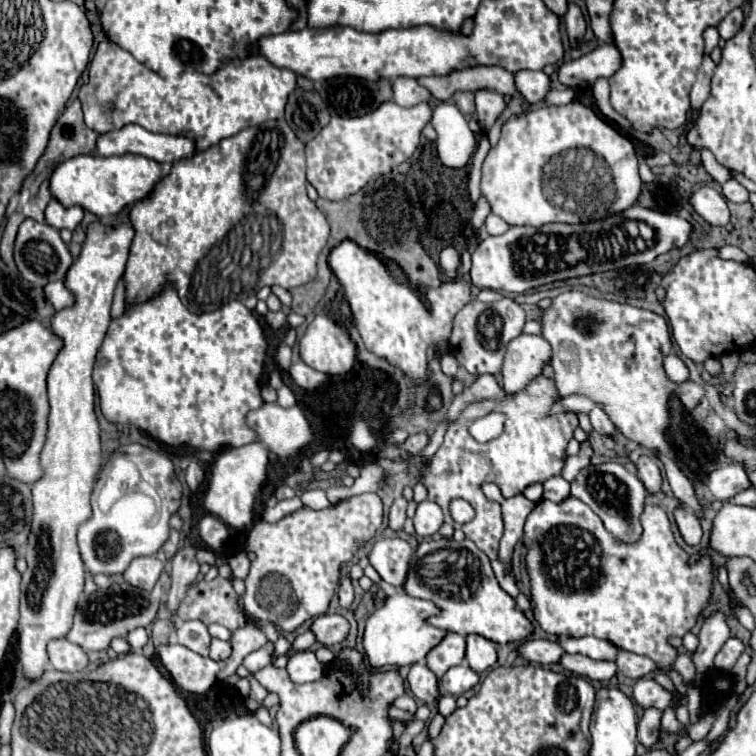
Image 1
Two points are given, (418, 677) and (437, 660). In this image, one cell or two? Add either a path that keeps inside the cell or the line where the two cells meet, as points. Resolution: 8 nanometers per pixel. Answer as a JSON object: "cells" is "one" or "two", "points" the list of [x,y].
{"cells":"two","points":[[425,660],[425,662],[427,662],[428,664],[428,667],[436,674],[436,677],[440,679]]}

